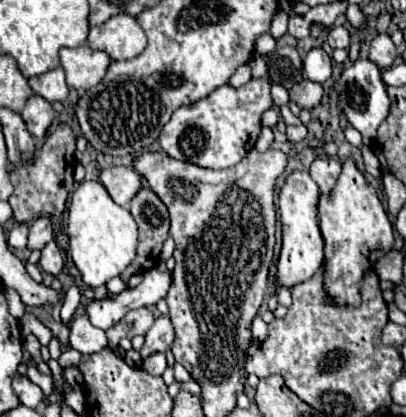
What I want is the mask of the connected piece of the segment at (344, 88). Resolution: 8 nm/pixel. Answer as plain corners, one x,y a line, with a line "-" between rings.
358,59
352,65
344,67
334,89
338,91
338,101
340,101
342,111
346,111
348,123
362,133
364,145
372,145
376,139
376,131
378,131
380,123
390,113
390,99
388,99
380,69
374,63
370,63
368,59

